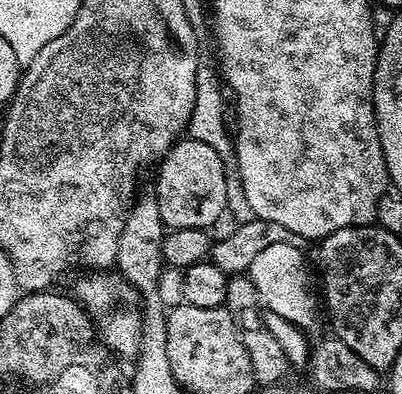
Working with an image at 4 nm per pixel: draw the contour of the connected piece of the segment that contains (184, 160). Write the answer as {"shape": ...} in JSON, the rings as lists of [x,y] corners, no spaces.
{"shape":[[[191,139],[177,141],[171,151],[164,156],[163,161],[159,162],[159,169],[160,174],[156,177],[154,190],[158,201],[158,210],[161,211],[161,219],[169,230],[185,229],[186,227],[208,229],[214,223],[214,219],[228,208],[224,164],[222,159],[218,159],[218,151],[214,151],[214,147],[210,147],[206,142]]]}

